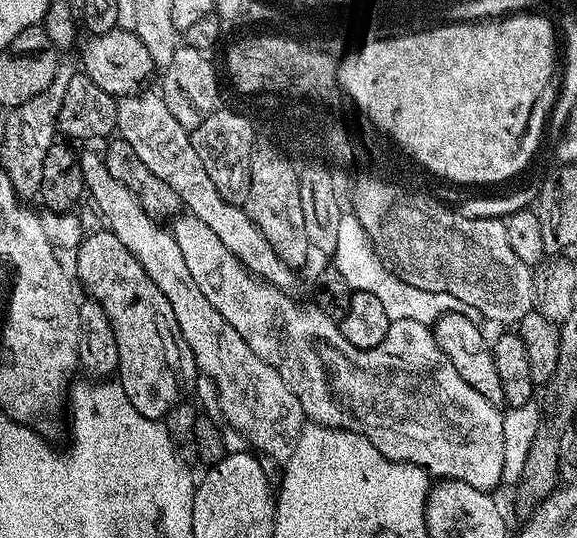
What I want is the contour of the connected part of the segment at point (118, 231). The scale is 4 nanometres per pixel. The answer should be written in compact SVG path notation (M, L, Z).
M82 153L82 178L86 184L88 197L94 200L96 208L102 212L105 228L136 255L140 267L148 271L148 279L164 291L168 303L172 303L172 315L176 315L176 323L188 343L194 356L195 366L205 376L214 380L218 388L218 406L222 412L221 420L229 428L240 431L244 435L247 446L257 451L263 458L271 457L278 463L284 463L296 451L296 443L302 434L304 414L296 395L280 379L280 375L240 335L236 335L236 327L208 303L207 297L200 291L200 286L192 279L184 255L180 255L180 247L176 247L174 234L165 224L159 223L140 207L140 199L108 172L105 160L94 153Z

